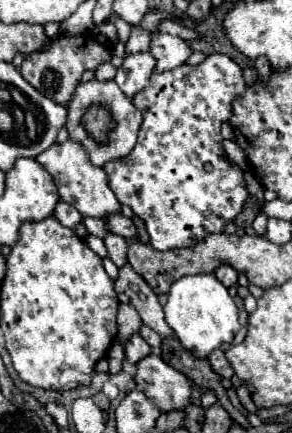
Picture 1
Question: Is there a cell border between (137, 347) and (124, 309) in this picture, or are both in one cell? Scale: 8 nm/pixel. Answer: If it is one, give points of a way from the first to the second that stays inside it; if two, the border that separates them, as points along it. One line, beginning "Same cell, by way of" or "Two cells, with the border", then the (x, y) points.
Two cells, with the border (122, 345), (125, 345), (127, 343), (127, 340), (129, 340), (129, 338), (131, 338), (133, 334), (139, 333)

